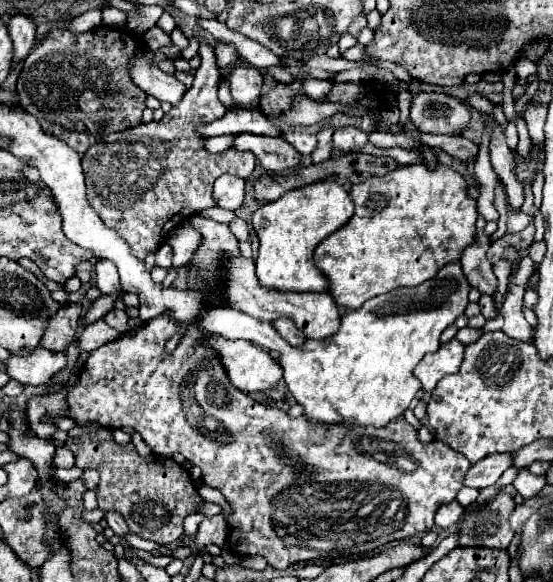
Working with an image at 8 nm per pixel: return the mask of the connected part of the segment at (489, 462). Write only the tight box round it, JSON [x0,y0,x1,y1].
[465,452,513,490]

